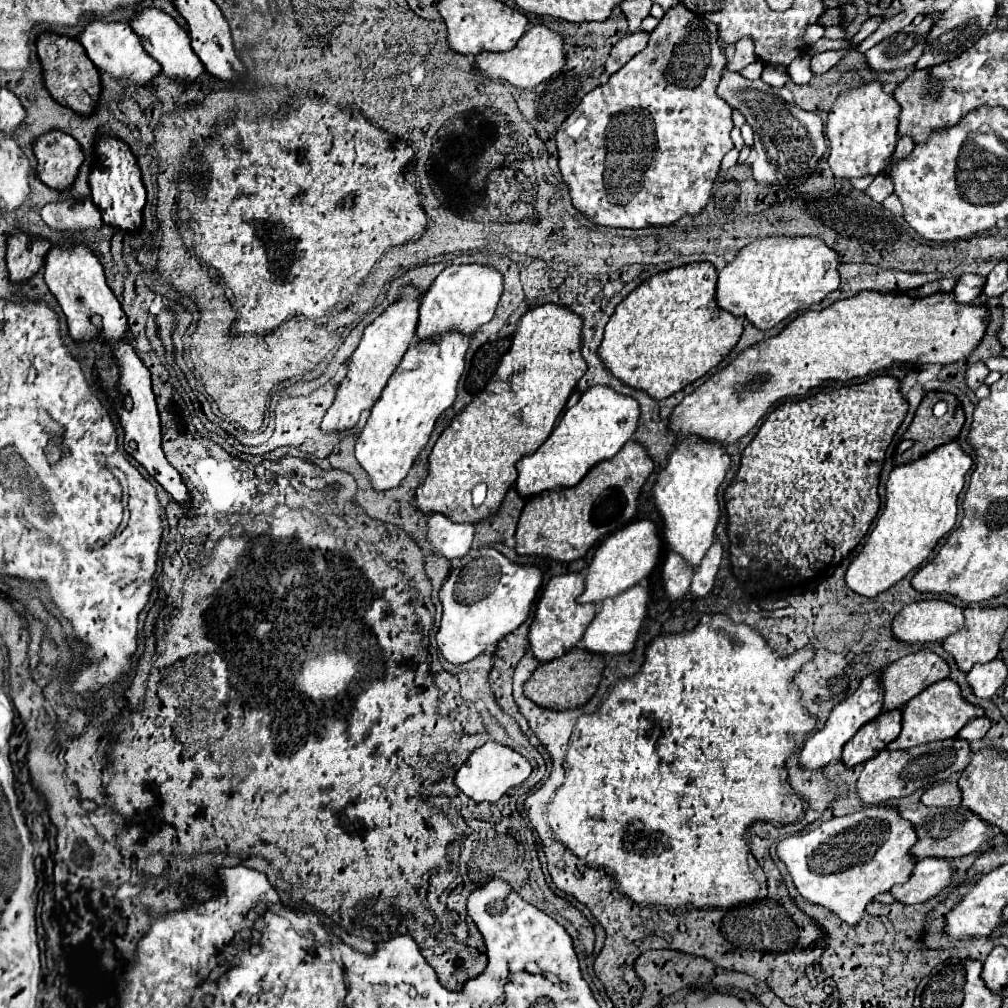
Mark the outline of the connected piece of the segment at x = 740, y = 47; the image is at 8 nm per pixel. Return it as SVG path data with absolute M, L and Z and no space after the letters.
M740 39L736 43L736 55L734 59L726 65L730 71L742 71L746 65L750 65L752 61L756 61L756 55L754 55L754 49L752 49L752 39Z

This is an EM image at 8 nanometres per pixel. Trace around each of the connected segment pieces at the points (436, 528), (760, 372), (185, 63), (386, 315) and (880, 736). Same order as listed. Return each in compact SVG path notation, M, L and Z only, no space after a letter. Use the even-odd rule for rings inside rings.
M434 513L428 517L426 539L432 545L434 555L452 561L468 555L470 543L474 539L474 529L476 525L454 523L454 521L448 521L448 517Z
M862 291L822 311L806 311L790 321L776 337L744 349L674 407L668 429L676 437L696 435L704 441L732 445L744 437L778 399L806 395L824 381L864 377L892 363L946 365L964 359L984 337L988 315L986 307L958 305L952 293L934 293L916 299L908 293L884 295Z
M146 7L142 11L138 11L132 19L130 19L130 27L132 31L140 37L144 49L148 55L152 55L160 65L162 71L170 77L170 79L182 79L182 81L194 81L202 71L202 63L196 57L196 53L190 47L190 37L188 33L164 11L154 9L154 7Z
M402 287L402 297L398 299L398 303L390 305L380 317L376 317L370 323L370 327L364 329L364 335L348 363L348 373L338 385L334 403L330 405L330 409L326 411L320 423L322 433L340 433L340 431L354 429L360 419L360 413L366 409L372 409L374 401L380 397L382 389L386 387L386 381L402 361L402 355L406 353L408 345L414 341L420 297L422 295L418 293L418 289Z
M900 711L880 713L874 721L866 723L844 747L842 763L846 767L856 767L872 757L876 757L890 741L900 733Z

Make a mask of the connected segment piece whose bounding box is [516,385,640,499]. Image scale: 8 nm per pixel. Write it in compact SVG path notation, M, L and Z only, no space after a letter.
M602 385L590 387L580 397L580 401L562 415L558 427L554 427L550 437L532 455L526 455L518 461L518 495L530 499L544 491L556 491L564 487L570 489L578 485L596 463L614 457L622 449L622 445L636 431L638 417L640 409L632 397L622 397L614 393L614 389Z

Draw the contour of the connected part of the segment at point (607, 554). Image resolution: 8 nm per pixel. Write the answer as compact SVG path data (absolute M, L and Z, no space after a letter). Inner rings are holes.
M650 519L628 523L616 533L608 535L598 545L592 557L592 563L584 579L586 587L584 587L584 593L578 597L578 603L600 603L608 597L616 597L628 591L630 587L634 587L638 581L646 579L652 573L652 569L660 559L660 551L662 551L662 541L658 537L656 525Z

